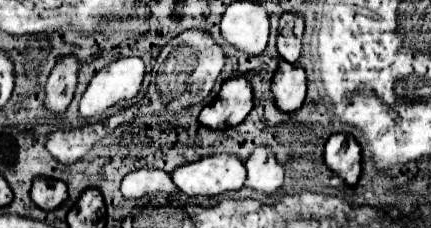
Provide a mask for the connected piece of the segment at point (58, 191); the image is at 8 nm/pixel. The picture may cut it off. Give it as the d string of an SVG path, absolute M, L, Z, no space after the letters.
M35 180L31 200L45 212L57 210L67 200L67 186L61 180Z

